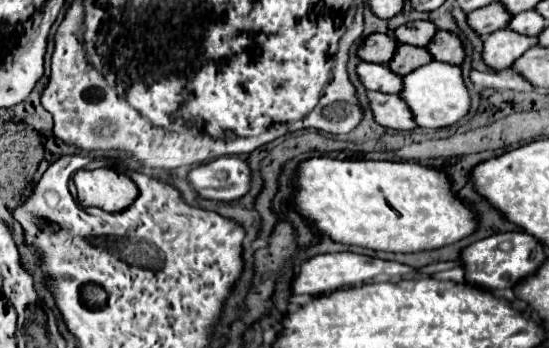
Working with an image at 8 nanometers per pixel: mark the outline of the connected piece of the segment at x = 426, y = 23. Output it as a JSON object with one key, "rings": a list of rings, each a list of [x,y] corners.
{"rings":[[[415,20],[399,26],[395,30],[395,40],[399,44],[413,44],[413,46],[427,46],[431,36],[437,34],[437,26],[431,20]]]}

